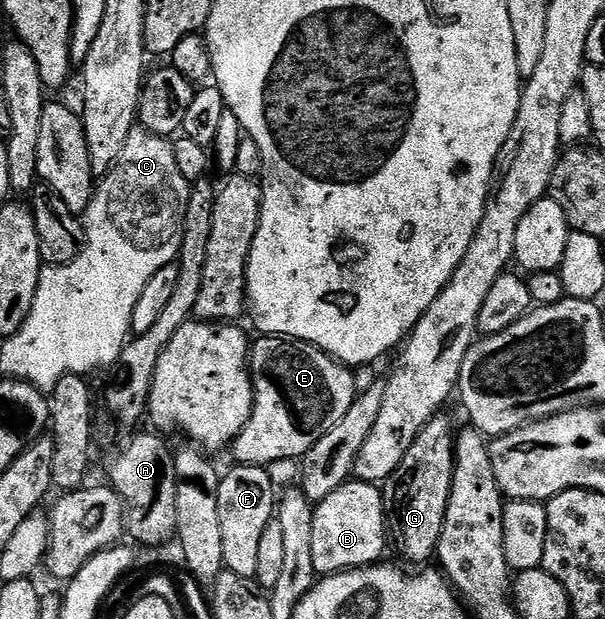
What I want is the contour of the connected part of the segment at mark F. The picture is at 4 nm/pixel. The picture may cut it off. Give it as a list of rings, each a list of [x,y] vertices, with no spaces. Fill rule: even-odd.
[[[238,464],[232,468],[219,483],[219,528],[223,530],[224,568],[235,575],[256,578],[259,539],[267,523],[274,520],[279,493],[269,477],[268,468]]]

